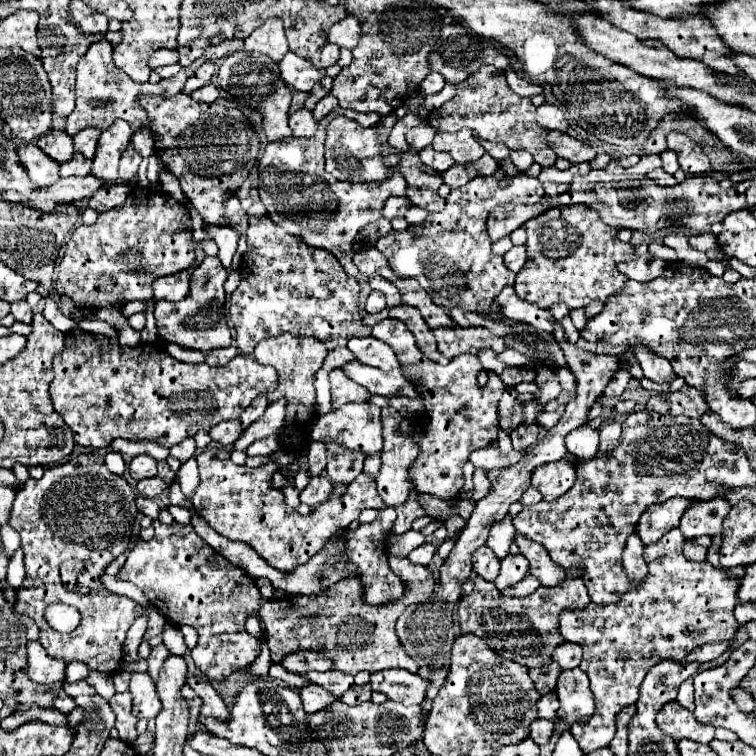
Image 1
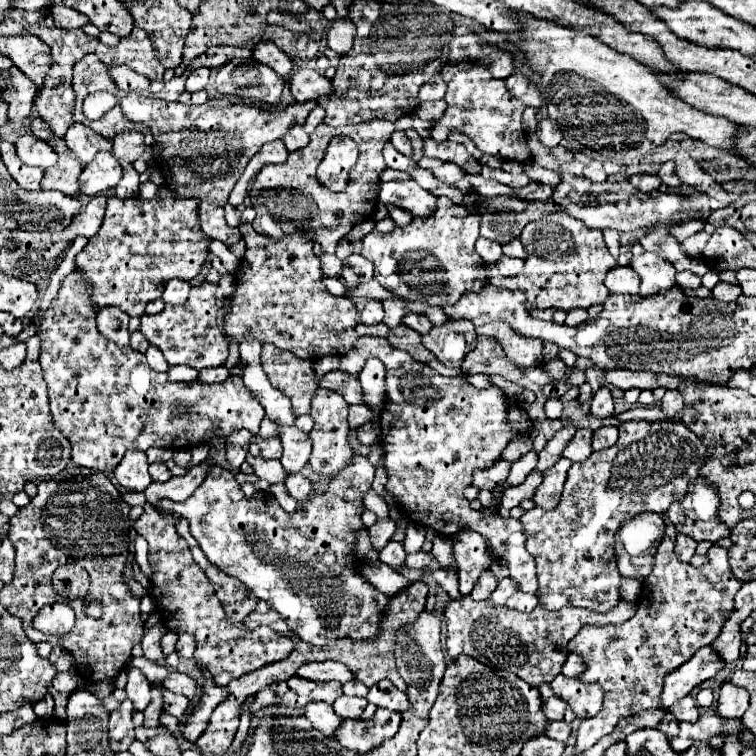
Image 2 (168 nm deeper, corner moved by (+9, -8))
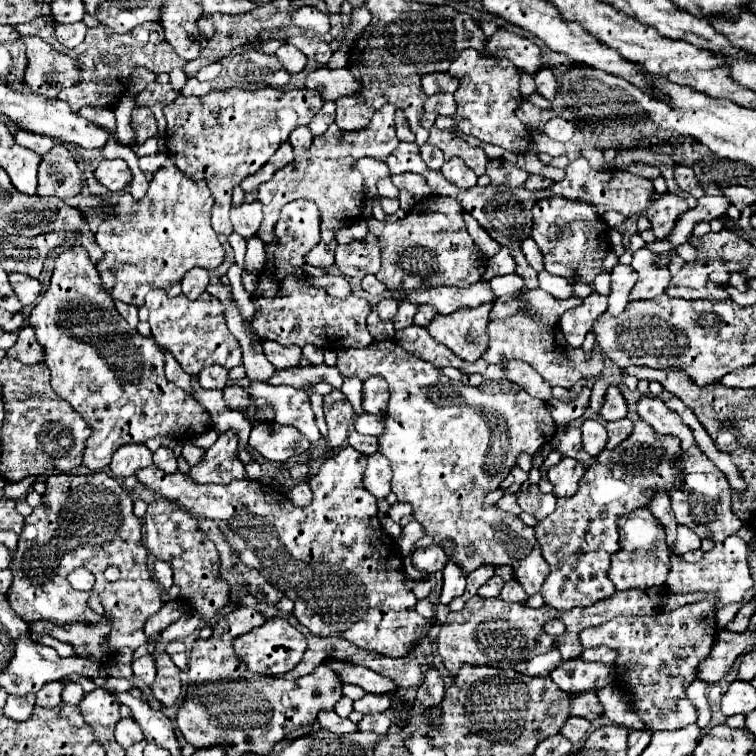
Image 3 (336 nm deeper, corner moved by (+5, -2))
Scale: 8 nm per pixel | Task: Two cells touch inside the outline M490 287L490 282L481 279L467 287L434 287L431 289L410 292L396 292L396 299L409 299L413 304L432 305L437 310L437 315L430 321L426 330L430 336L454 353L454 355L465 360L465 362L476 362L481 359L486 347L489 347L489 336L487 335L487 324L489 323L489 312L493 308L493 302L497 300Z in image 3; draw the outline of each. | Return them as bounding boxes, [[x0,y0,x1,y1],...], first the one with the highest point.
[[396,279,497,315],[426,303,493,362]]

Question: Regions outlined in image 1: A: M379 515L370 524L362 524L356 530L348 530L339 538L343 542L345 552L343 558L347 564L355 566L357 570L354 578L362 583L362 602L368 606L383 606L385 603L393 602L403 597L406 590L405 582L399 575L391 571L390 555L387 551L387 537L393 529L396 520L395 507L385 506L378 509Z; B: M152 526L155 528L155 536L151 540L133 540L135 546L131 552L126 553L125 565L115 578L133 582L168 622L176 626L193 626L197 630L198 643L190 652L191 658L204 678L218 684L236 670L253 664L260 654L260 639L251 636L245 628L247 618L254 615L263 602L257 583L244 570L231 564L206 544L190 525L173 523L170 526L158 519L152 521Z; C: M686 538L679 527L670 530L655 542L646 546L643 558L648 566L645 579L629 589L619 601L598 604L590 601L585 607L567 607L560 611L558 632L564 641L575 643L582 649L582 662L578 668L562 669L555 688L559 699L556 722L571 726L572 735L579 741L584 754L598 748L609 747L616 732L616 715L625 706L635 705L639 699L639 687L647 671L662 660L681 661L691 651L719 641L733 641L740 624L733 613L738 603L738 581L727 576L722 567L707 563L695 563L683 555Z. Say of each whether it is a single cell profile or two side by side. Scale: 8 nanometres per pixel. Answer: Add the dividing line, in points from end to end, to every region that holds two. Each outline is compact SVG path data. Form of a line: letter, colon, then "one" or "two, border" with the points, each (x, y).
A: one
B: one
C: two, border (578, 668), (580, 667), (586, 673), (593, 696), (594, 712), (586, 722), (571, 726)

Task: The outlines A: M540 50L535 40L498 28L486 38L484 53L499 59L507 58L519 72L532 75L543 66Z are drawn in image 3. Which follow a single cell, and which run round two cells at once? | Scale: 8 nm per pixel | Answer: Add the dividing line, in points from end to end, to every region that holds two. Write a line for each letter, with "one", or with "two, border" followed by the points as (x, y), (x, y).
A: one

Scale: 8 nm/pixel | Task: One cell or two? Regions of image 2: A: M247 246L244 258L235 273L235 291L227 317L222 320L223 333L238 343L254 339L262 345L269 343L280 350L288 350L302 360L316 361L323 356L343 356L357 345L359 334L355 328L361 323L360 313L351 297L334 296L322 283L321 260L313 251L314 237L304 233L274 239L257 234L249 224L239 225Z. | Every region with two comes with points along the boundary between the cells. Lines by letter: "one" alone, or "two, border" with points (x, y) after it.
A: one

